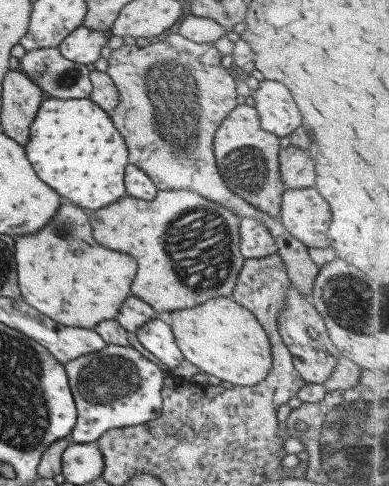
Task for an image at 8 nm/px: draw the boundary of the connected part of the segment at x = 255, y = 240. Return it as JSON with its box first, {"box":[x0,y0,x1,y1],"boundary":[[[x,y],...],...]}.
{"box":[239,217,277,259],"boundary":[[[253,217],[239,221],[240,253],[244,259],[257,259],[276,253],[277,247],[271,233]]]}

